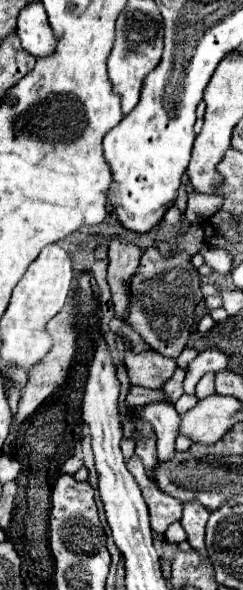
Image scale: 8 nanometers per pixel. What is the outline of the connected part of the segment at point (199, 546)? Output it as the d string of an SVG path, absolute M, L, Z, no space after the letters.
M184 504L184 516L182 516L182 526L188 534L188 542L194 550L200 550L200 554L204 558L208 558L206 554L206 546L204 546L204 526L208 522L210 512L206 508L200 508L200 504Z

